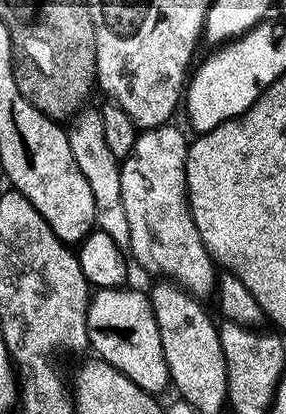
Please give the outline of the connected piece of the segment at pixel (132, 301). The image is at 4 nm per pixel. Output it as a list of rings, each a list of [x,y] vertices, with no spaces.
[[[101,289],[93,292],[90,308],[88,309],[88,337],[93,354],[102,362],[112,365],[128,381],[140,385],[149,395],[161,396],[165,387],[171,386],[168,361],[164,357],[164,341],[160,341],[160,325],[156,321],[154,306],[150,295],[142,291],[130,291],[131,289],[119,289],[116,291],[104,291]]]

